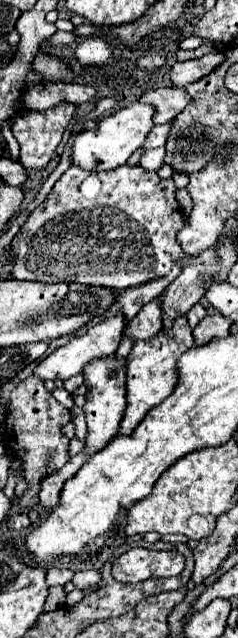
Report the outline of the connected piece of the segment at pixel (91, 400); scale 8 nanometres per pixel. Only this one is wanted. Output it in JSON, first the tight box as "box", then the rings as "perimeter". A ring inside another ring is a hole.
{"box":[83,353,127,455],"perimeter":[[[113,353],[109,357],[99,357],[97,361],[91,361],[83,369],[83,377],[85,377],[83,383],[87,385],[85,405],[83,405],[83,413],[87,421],[87,437],[83,451],[87,455],[101,451],[101,447],[105,447],[119,431],[119,423],[125,411],[125,365],[127,359]]]}

